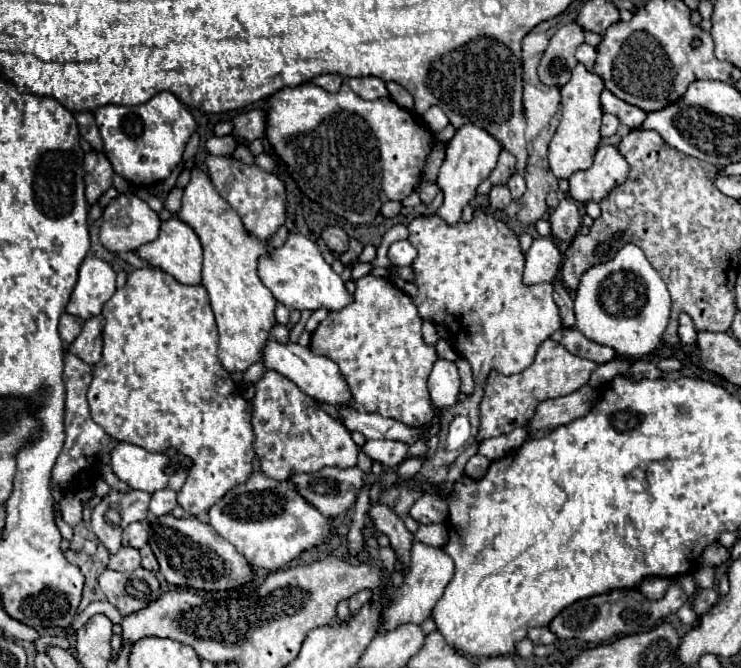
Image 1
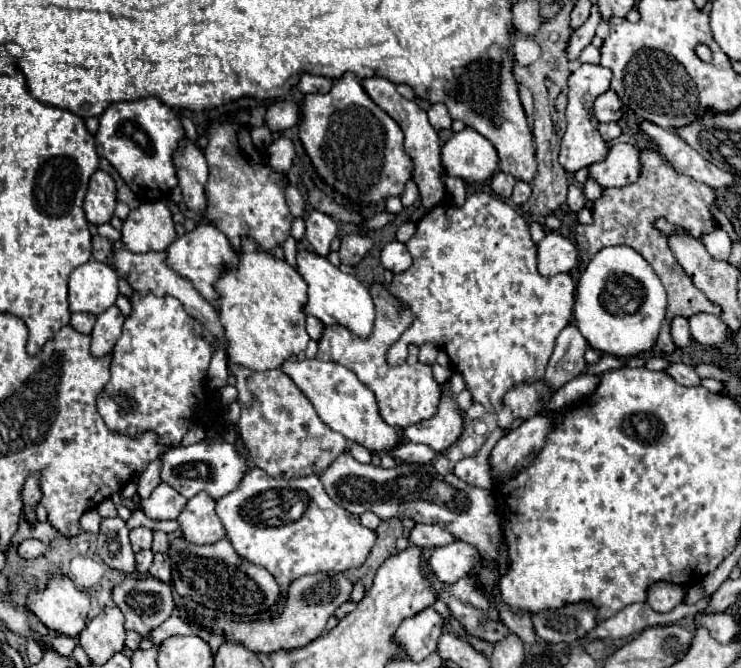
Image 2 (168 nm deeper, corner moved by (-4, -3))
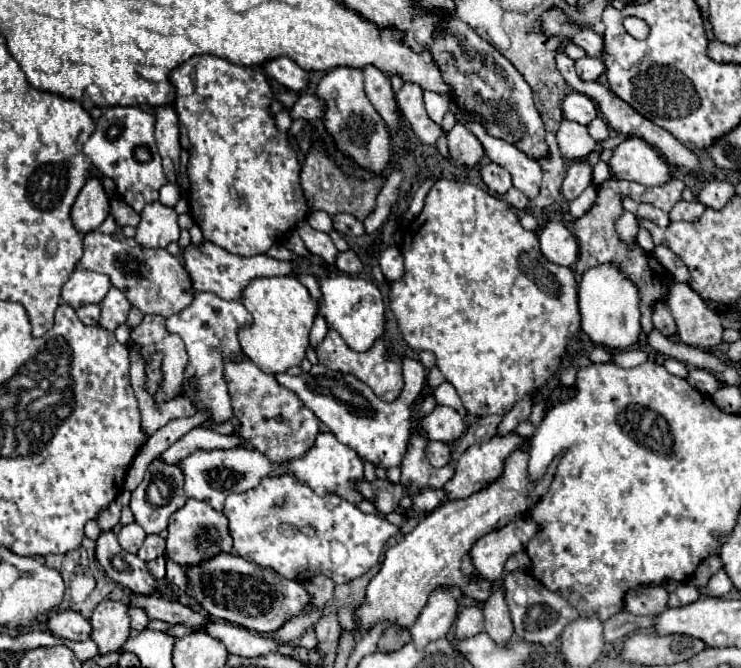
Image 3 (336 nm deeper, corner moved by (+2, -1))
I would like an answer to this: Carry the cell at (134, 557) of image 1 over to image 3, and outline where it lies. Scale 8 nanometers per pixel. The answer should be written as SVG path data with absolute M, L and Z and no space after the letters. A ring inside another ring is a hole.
M147 535L137 557L143 561L153 561L165 553L165 539L161 535Z

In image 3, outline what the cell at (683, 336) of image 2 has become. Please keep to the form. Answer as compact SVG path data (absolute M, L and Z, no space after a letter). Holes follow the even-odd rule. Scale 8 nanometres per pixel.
M657 301L653 307L653 325L657 331L661 331L665 337L673 337L677 333L675 319L667 307L665 301Z

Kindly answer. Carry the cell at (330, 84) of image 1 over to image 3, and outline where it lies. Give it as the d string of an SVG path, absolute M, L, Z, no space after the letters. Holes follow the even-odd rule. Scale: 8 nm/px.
M275 57L271 61L265 61L261 65L261 71L265 71L267 77L279 81L291 91L301 91L307 85L307 73L287 57Z

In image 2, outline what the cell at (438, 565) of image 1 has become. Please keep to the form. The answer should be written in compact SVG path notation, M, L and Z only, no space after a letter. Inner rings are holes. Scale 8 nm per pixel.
M459 539L451 545L433 549L433 553L429 557L429 565L431 565L433 573L437 575L437 579L443 583L449 583L449 585L459 581L461 577L469 575L469 571L473 569L473 565L477 561L479 561L477 549Z

